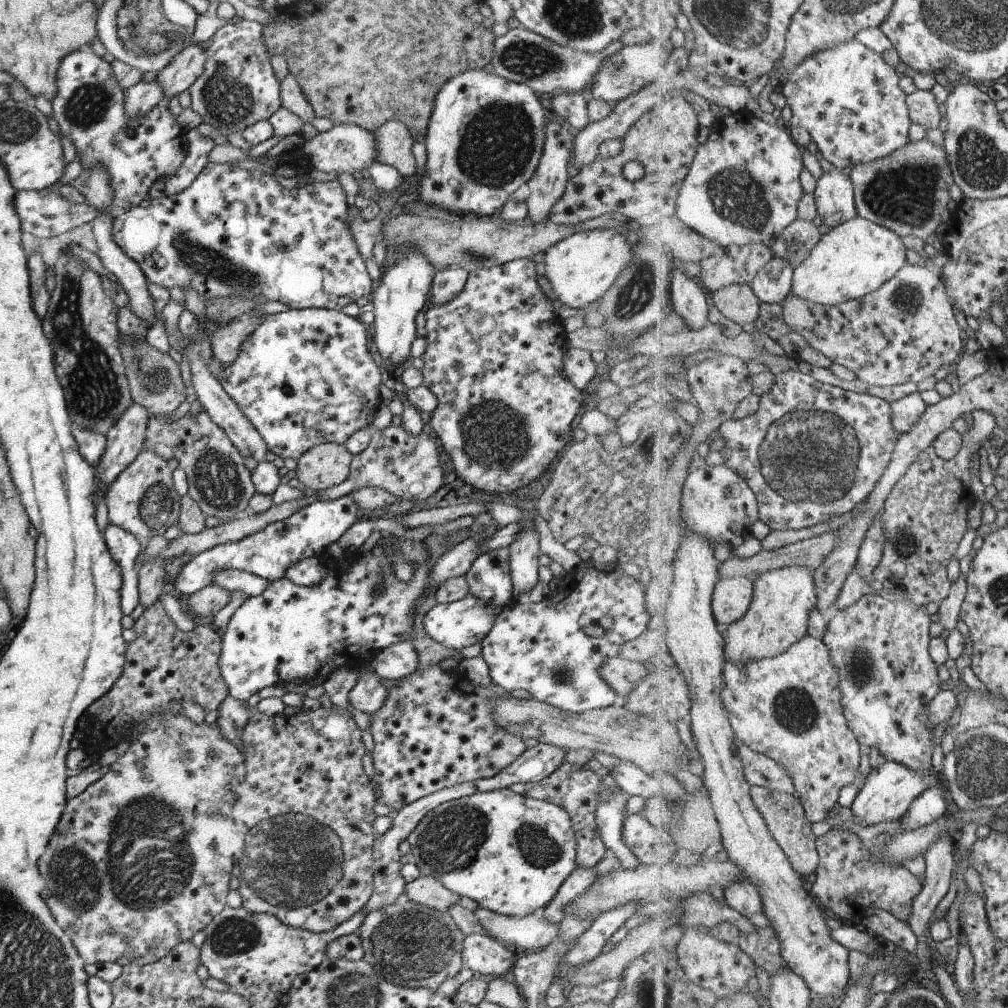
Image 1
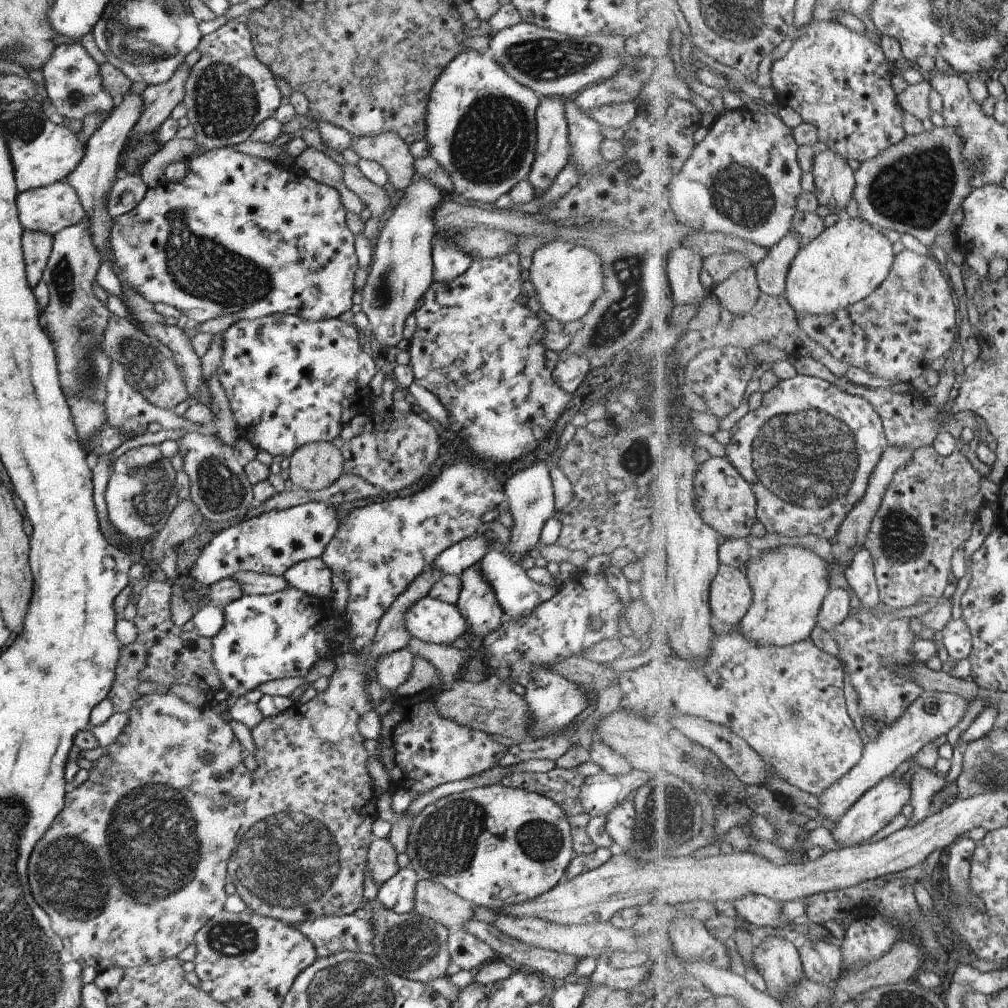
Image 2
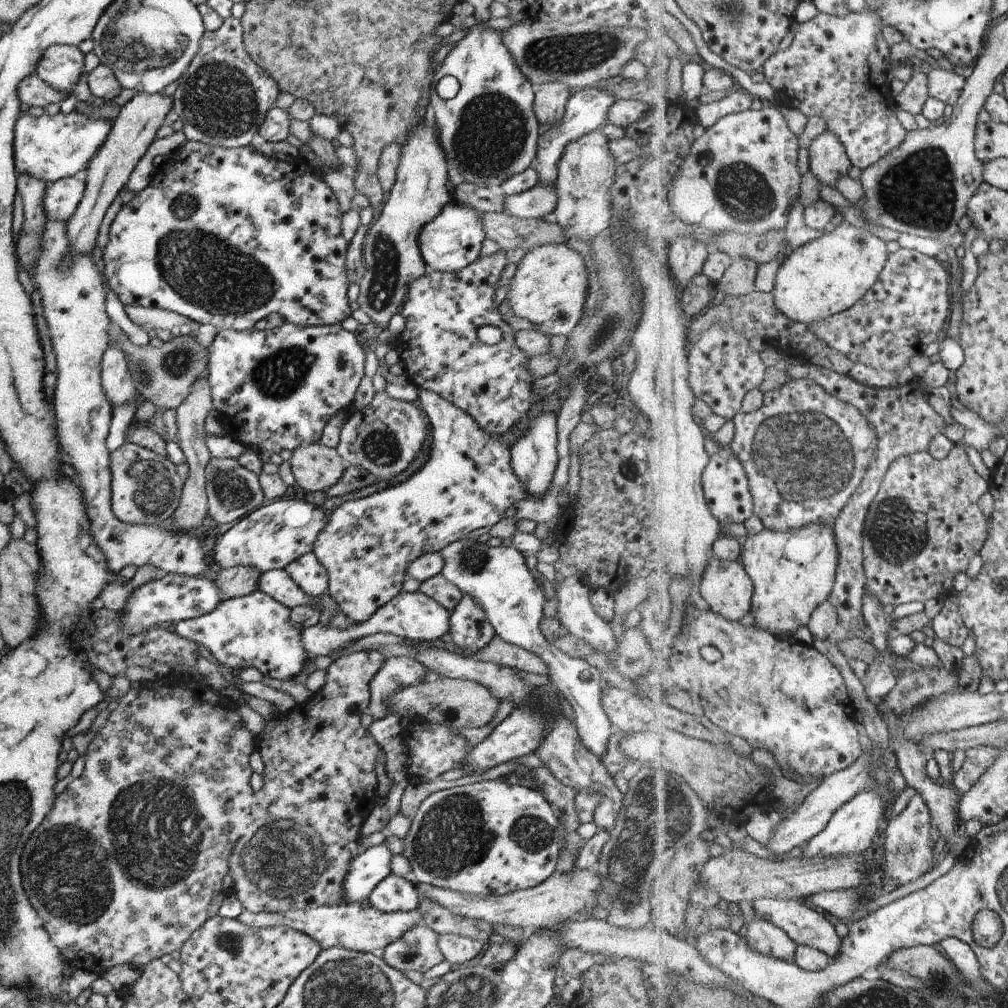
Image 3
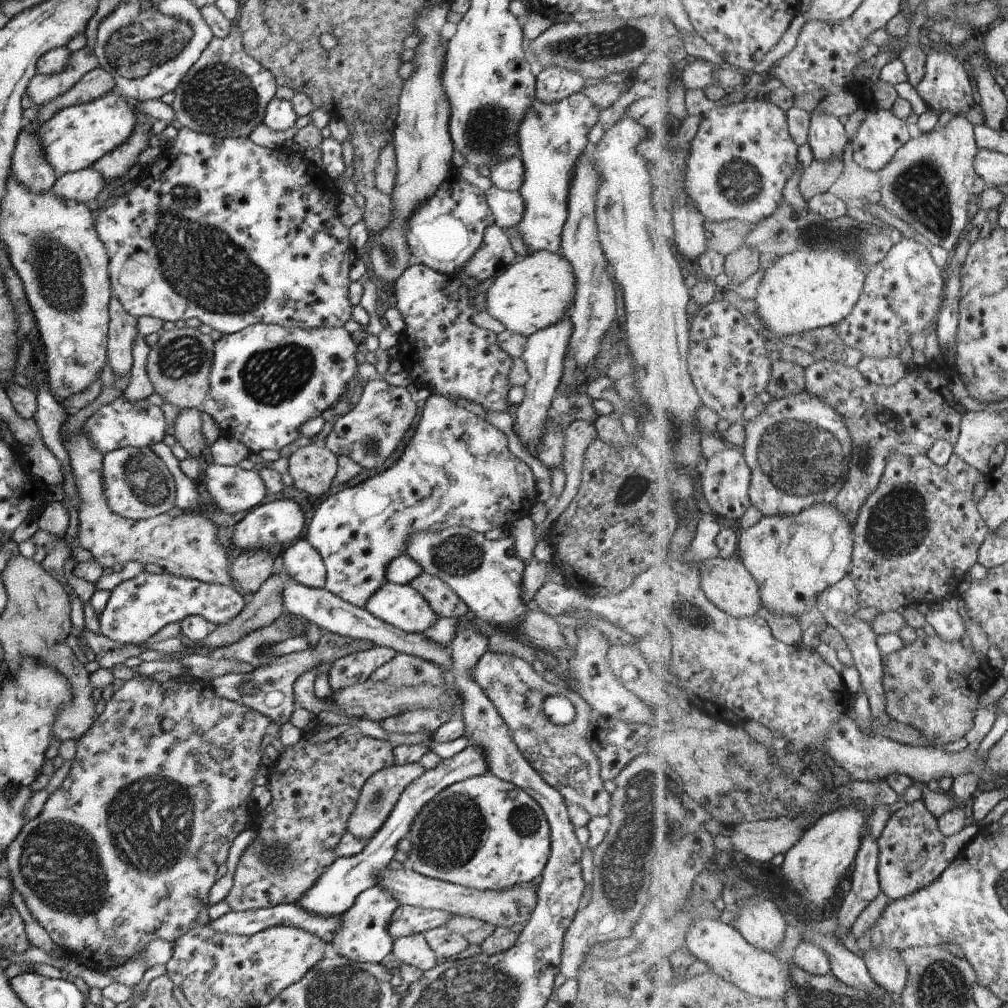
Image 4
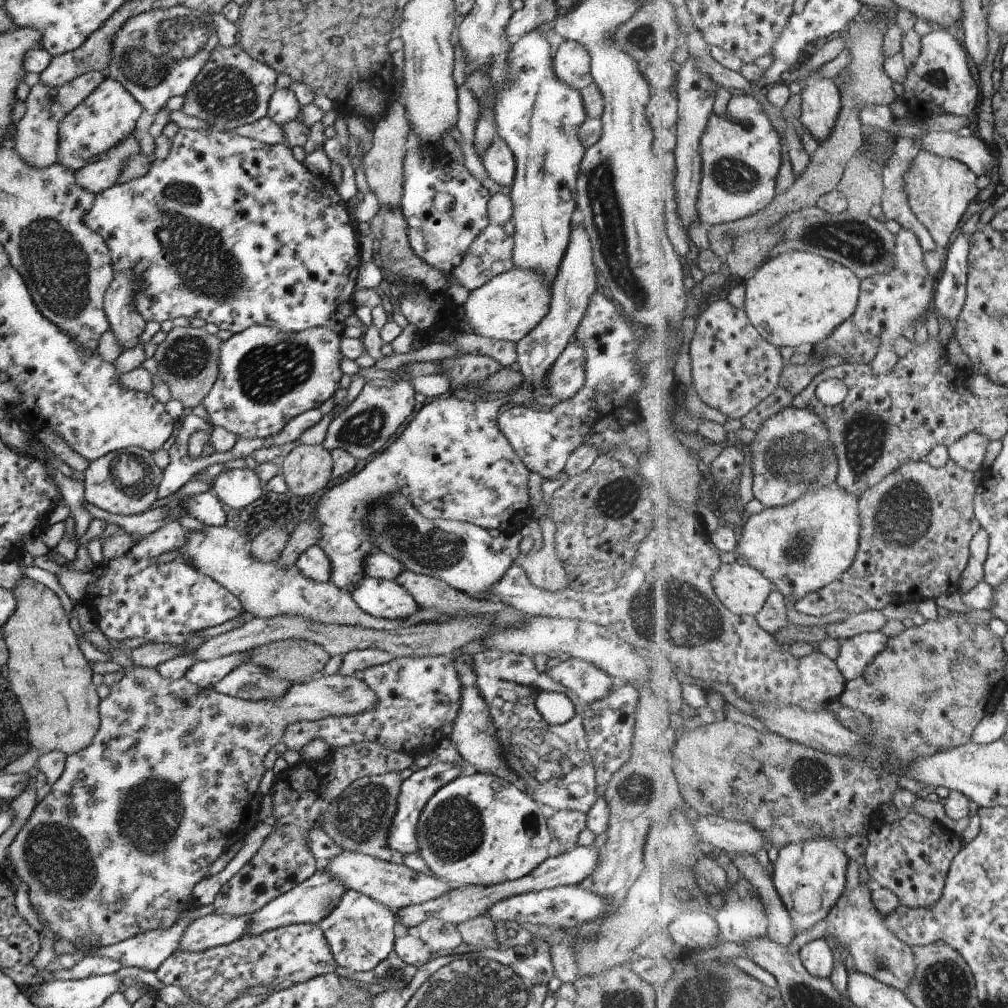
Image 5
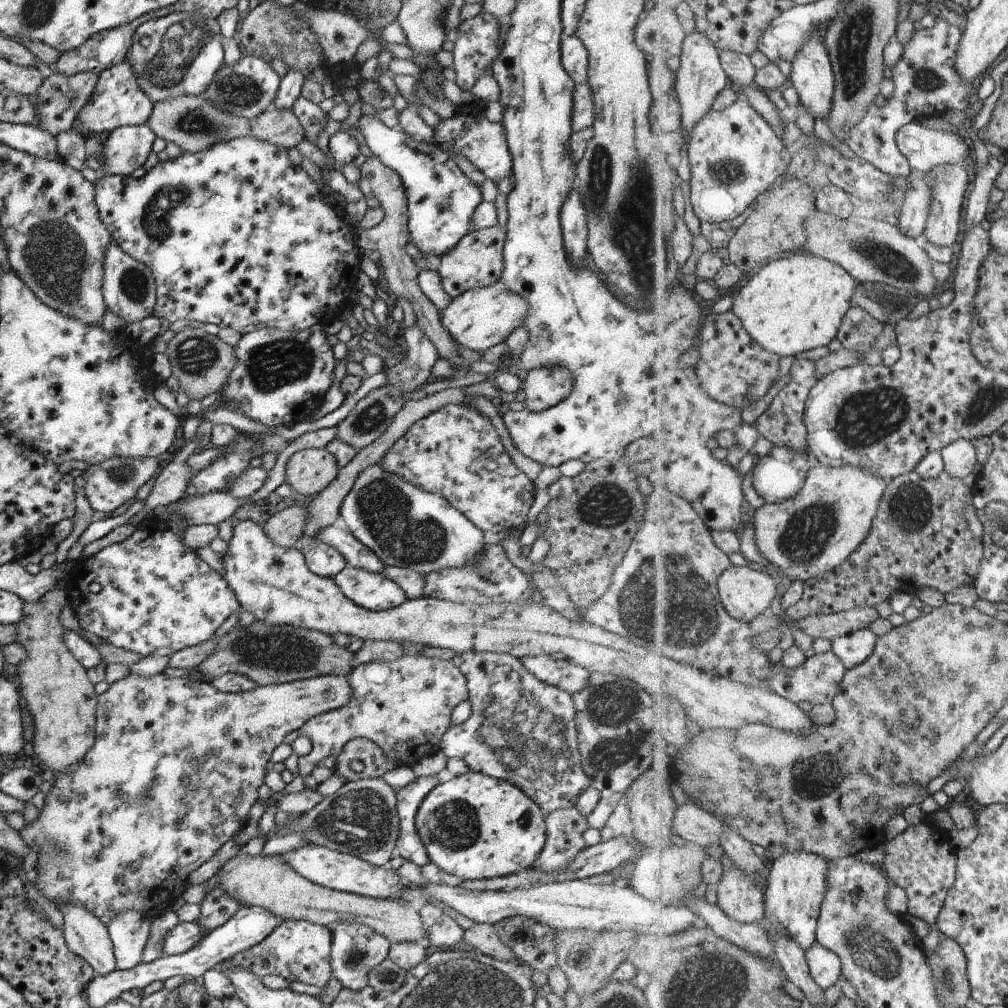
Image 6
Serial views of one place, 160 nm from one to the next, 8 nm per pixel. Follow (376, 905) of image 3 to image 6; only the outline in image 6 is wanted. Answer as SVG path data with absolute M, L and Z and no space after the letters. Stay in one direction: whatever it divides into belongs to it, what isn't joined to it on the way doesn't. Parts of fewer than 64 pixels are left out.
M351 920L351 922L337 922L329 926L331 932L331 947L329 964L333 977L342 987L357 992L367 985L367 974L386 959L390 944L373 930Z

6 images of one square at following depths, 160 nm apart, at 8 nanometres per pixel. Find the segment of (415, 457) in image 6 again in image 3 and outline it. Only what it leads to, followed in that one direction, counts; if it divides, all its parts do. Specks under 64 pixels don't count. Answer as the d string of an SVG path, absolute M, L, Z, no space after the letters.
M418 389L417 400L419 400L420 410L423 410L425 418L427 418L427 425L429 425L429 434L431 434L431 445L429 450L429 458L424 465L417 470L412 476L410 476L404 482L400 484L393 484L391 488L385 488L381 492L373 493L364 498L358 500L345 501L340 506L335 508L331 515L327 518L325 526L320 530L320 533L314 538L312 544L312 553L319 561L319 564L326 570L328 578L328 590L327 594L333 598L333 601L337 603L338 610L346 615L346 617L352 621L355 626L357 624L369 620L369 617L388 600L391 600L397 593L402 591L401 584L405 579L406 568L410 562L413 562L417 557L429 552L439 552L445 545L458 541L473 532L476 529L483 529L485 526L493 526L501 517L504 516L504 512L507 507L515 504L515 501L519 502L527 498L524 490L519 484L517 477L513 474L510 465L510 452L507 445L504 444L504 440L499 440L501 437L487 434L483 432L475 421L462 410L459 410L454 404L447 402L444 398L436 395L434 392Z

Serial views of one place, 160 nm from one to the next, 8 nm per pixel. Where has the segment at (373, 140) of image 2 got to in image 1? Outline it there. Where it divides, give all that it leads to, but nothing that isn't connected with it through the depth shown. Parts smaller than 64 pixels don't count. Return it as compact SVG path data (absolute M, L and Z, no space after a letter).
M389 120L374 128L373 140L373 150L377 152L375 161L395 168L402 178L416 172L411 153L414 142L399 120Z

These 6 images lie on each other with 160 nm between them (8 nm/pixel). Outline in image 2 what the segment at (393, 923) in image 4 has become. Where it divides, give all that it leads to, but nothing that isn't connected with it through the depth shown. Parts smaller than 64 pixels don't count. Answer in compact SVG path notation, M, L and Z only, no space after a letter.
M353 912L350 915L337 915L331 917L318 917L314 921L305 921L291 925L313 944L319 957L328 957L341 951L352 953L371 953L374 932L369 917L364 913Z

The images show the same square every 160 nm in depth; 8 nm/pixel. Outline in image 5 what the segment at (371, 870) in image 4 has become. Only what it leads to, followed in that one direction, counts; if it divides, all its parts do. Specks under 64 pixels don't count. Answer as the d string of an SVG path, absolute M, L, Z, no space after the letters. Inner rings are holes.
M436 761L425 768L412 772L409 777L402 780L396 798L396 809L386 836L386 845L389 850L397 850L397 852L401 852L403 855L418 852L416 824L421 809L439 788L455 780L460 772L461 767L459 765ZM323 864L307 880L270 900L263 908L257 909L256 912L249 915L250 924L245 935L257 935L292 923L318 924L346 891L343 883L328 875L328 872L321 868L323 868Z

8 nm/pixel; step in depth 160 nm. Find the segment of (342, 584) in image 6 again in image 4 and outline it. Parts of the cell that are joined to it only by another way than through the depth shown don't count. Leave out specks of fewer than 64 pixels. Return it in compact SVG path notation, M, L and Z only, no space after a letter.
M386 583L377 588L367 598L364 610L408 634L427 630L438 618L411 586L394 583Z

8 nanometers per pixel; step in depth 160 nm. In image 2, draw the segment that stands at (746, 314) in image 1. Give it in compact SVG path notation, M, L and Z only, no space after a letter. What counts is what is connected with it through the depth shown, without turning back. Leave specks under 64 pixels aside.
M755 266L738 270L727 280L714 285L712 289L722 306L733 316L743 316L751 312L762 291Z

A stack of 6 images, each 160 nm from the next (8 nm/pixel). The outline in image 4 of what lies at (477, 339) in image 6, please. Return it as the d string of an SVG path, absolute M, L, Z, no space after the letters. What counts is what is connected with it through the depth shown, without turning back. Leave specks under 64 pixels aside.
M533 252L523 257L523 260L516 261L503 272L500 272L485 292L485 312L494 320L500 322L505 330L517 332L519 336L530 336L555 322L559 322L572 307L572 297L575 291L575 280L573 270L569 262L559 253Z

